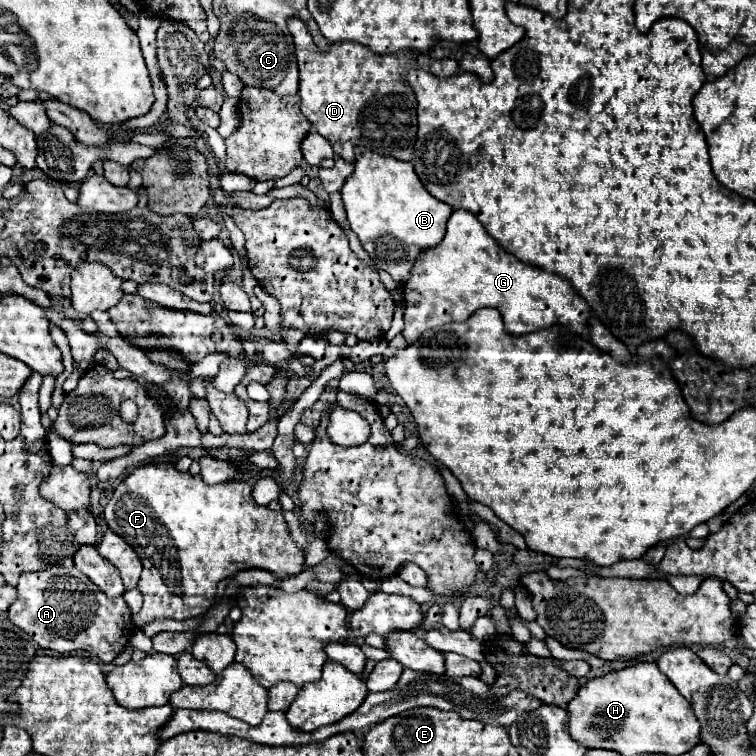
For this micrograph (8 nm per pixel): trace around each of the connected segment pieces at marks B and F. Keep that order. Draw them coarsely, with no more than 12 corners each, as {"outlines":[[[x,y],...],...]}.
{"outlines":[[[356,150],[352,232],[406,284],[454,212],[412,162]],[[134,468],[104,520],[140,556],[134,624],[202,616],[218,584],[304,570],[242,480]]]}

